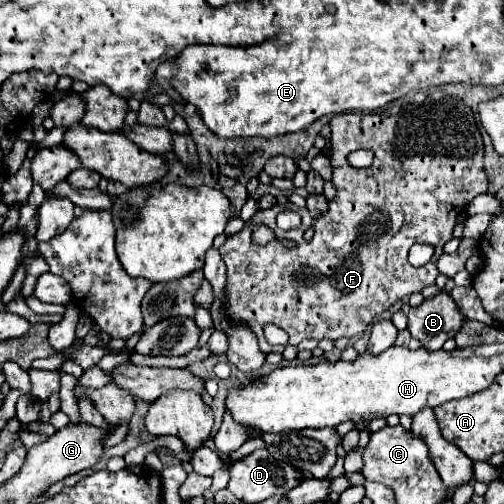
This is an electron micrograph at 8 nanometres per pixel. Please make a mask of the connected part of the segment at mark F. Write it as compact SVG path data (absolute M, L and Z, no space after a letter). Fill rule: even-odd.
M435 95L433 101L427 99L427 101L423 101L423 103L405 105L397 115L391 115L391 117L383 117L383 115L379 115L379 113L367 113L367 115L363 115L363 113L341 113L341 115L333 115L333 119L329 121L329 125L331 125L331 167L333 167L333 185L335 185L335 189L337 189L337 197L329 201L329 211L323 213L321 217L313 219L313 217L309 215L309 211L305 211L305 209L295 209L295 211L301 215L301 225L299 225L297 229L283 231L283 229L277 227L275 217L277 217L281 211L285 211L285 209L291 209L291 211L293 211L293 203L275 205L273 209L261 209L261 211L257 211L257 213L245 223L245 227L243 227L239 233L227 237L227 241L219 247L219 253L221 253L221 257L223 257L225 265L227 265L227 287L225 287L227 317L245 323L245 325L255 333L255 337L257 337L259 347L261 347L263 353L283 353L283 349L285 349L283 345L269 345L269 343L267 343L267 339L265 339L265 335L263 335L263 327L265 327L267 323L281 327L281 329L289 335L289 345L299 345L303 339L317 339L317 341L321 341L321 339L327 337L327 339L333 339L333 341L335 341L335 339L339 339L339 337L355 337L355 335L361 335L361 333L367 329L367 325L371 325L371 323L373 323L383 311L387 311L391 305L395 305L397 301L401 301L403 297L407 297L407 295L411 295L411 293L419 293L421 289L433 285L435 279L437 279L437 275L439 275L439 271L437 271L437 259L443 255L443 245L453 237L453 227L455 227L457 215L461 215L461 213L465 211L465 207L467 207L467 203L469 203L471 199L475 199L477 195L481 195L481 193L487 191L487 175L485 175L485 169L483 169L483 141L481 141L479 129L477 129L477 125L475 125L471 107L469 107L467 103L463 103L461 99L457 99L457 97L451 97L451 95ZM357 149L371 149L371 151L375 153L375 161L373 161L373 165L371 165L369 169L353 169L353 167L347 163L347 155L349 155L351 151L357 151ZM261 223L267 225L267 227L271 227L273 233L275 233L275 241L271 241L271 243L265 245L265 247L259 247L259 245L255 245L255 243L251 241L251 229L253 229L255 225L261 225ZM307 229L313 229L313 231L315 231L315 235L313 235L311 241L305 241L305 239L303 239L303 233L305 233ZM283 241L291 241L291 243L295 243L295 247L285 247ZM415 241L417 241L417 243L431 243L431 245L435 247L433 259L431 259L427 265L423 265L423 267L411 267L409 261L407 261L407 253L409 253L409 249L411 249L411 245L413 245Z

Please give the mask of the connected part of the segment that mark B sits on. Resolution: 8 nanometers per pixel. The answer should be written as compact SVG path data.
M439 291L435 297L425 299L419 307L413 307L407 317L409 333L429 351L441 349L447 339L455 337L467 319L453 297L445 291Z

